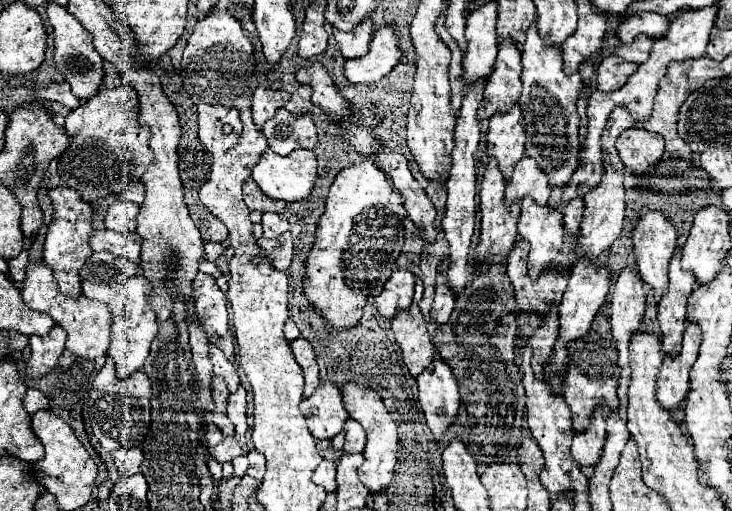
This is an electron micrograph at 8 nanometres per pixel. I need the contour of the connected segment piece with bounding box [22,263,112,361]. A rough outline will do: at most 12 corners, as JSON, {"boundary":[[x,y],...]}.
{"boundary":[[28,263],[22,299],[68,335],[88,361],[106,355],[110,309],[56,289],[44,263]]}

